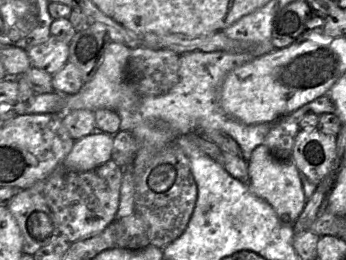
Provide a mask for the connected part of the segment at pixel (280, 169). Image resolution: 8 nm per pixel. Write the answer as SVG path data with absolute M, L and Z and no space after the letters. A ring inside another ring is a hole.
M265 145L257 146L248 162L248 185L252 192L265 200L276 212L279 219L288 225L294 225L305 206L305 194L300 172L292 159L276 158Z

